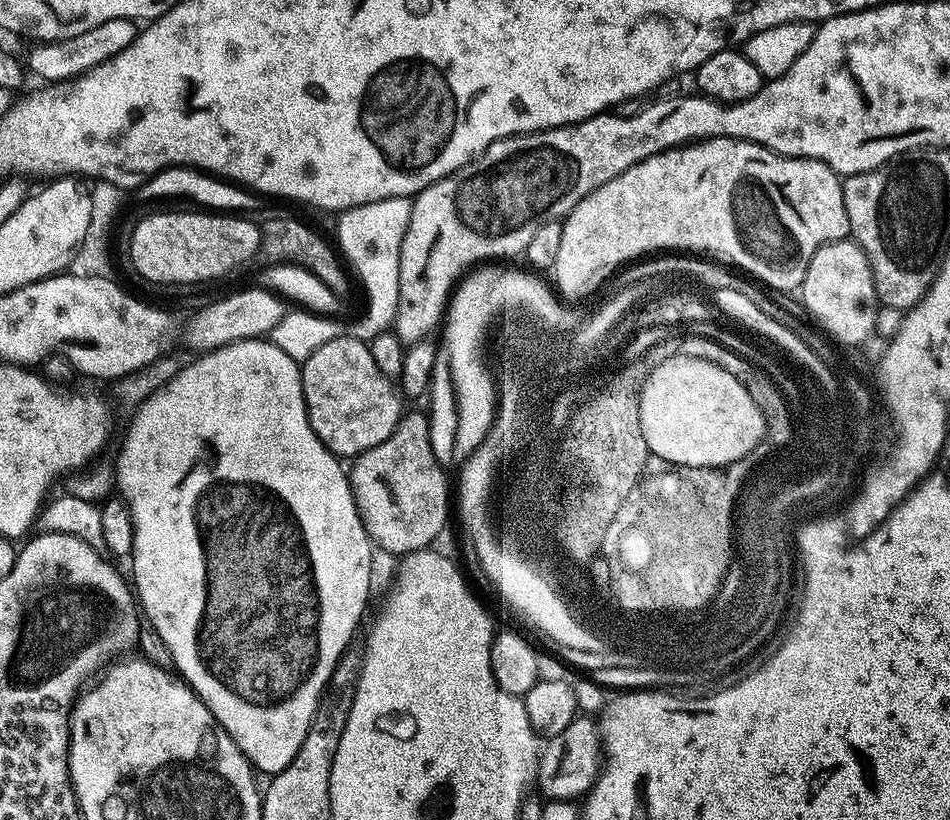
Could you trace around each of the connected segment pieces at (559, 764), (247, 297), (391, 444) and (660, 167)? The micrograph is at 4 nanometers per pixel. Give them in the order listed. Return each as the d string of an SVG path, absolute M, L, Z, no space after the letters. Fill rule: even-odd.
M584 714L577 715L576 719L562 730L562 734L551 737L543 745L538 756L538 767L535 779L540 780L539 791L548 800L575 801L576 796L583 797L596 783L602 767L602 745L600 742L600 730L595 719L587 720Z
M264 287L244 288L233 296L224 296L205 306L188 320L184 328L184 340L196 354L211 352L213 348L224 348L238 340L253 340L267 337L286 313L286 304L276 293Z
M423 411L412 412L409 416L407 413L386 442L378 442L378 446L360 453L351 461L352 468L350 464L348 482L368 538L379 551L381 548L384 552L393 552L396 558L435 545L448 520L448 472L431 449L430 432L429 417Z
M709 136L699 142L688 142L683 146L668 148L664 152L656 152L644 160L639 160L630 170L610 178L602 186L598 186L572 207L563 221L562 246L558 246L558 258L554 265L556 272L555 287L559 293L571 301L580 302L583 296L596 292L607 285L613 275L625 265L647 257L649 254L660 254L665 250L683 250L688 254L707 254L719 263L731 266L749 277L755 278L761 285L769 284L780 292L788 292L791 288L799 289L804 282L804 275L810 266L810 258L823 244L832 244L835 240L847 240L850 236L846 202L844 201L844 185L841 177L826 167L821 160L804 160L801 156L779 156L769 148L762 147L749 140L735 140L730 136Z

